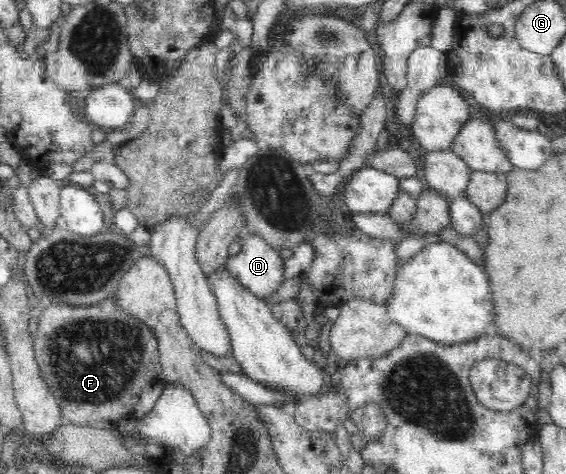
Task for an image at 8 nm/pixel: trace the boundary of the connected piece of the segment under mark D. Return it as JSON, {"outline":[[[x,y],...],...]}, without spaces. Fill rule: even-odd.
{"outline":[[[244,234],[241,238],[242,251],[229,256],[225,262],[225,270],[250,293],[256,294],[258,299],[265,300],[270,293],[278,291],[284,281],[284,262],[279,259],[277,251],[262,237],[254,234]]]}

